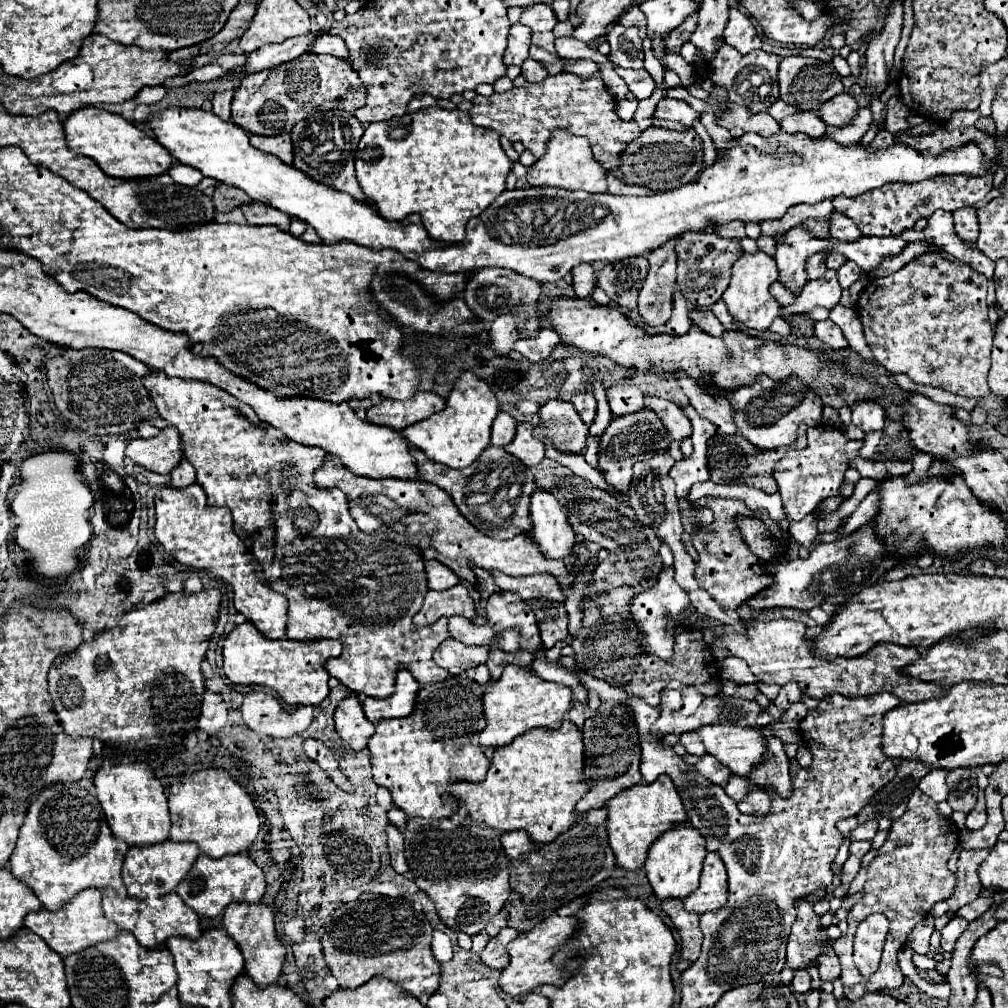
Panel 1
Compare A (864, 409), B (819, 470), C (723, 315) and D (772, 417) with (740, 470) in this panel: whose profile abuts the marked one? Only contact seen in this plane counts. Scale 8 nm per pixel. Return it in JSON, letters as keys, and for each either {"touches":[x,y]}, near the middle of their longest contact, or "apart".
{"A":"apart","B":{"touches":[774,477]},"C":"apart","D":{"touches":[751,442]}}

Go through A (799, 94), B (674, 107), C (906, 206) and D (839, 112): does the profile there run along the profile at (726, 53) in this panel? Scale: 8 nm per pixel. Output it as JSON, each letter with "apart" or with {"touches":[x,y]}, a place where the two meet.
{"A":{"touches":[776,79]},"B":"apart","C":"apart","D":"apart"}

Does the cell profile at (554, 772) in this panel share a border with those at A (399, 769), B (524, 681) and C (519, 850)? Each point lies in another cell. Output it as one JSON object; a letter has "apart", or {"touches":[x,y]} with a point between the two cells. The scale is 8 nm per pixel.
{"A":{"touches":[464,780]},"B":{"touches":[532,729]},"C":{"touches":[526,834]}}

